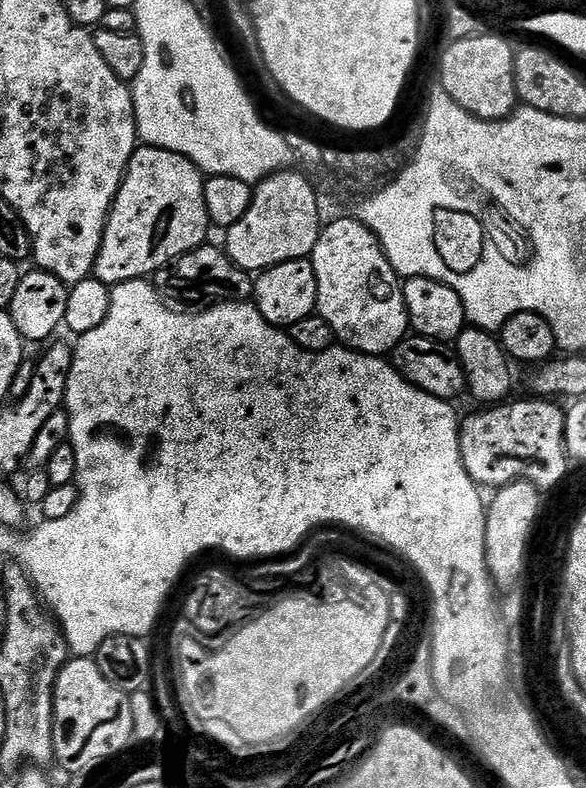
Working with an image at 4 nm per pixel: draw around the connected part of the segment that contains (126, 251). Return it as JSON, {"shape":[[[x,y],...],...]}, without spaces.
{"shape":[[[137,147],[112,203],[92,276],[109,286],[152,278],[182,254],[201,247],[210,229],[204,182],[200,169],[182,154]]]}

